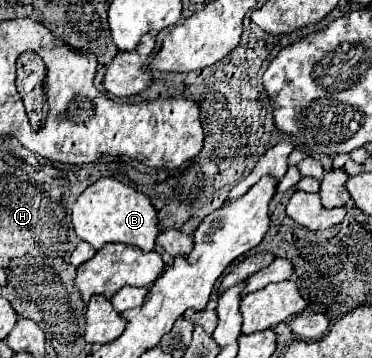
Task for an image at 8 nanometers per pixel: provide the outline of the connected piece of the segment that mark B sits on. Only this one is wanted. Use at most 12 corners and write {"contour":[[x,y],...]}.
{"contour":[[100,178],[72,208],[76,236],[100,250],[150,252],[160,232],[150,200]]}

